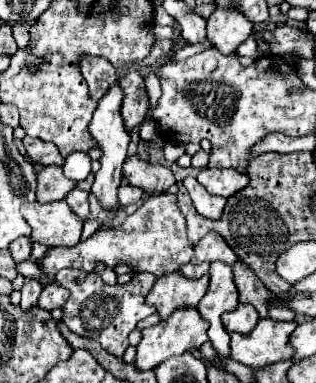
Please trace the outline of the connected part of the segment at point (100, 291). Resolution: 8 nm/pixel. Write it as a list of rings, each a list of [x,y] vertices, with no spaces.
[[[62,269],[56,275],[56,283],[70,291],[68,301],[62,307],[62,323],[76,335],[98,341],[108,353],[120,357],[128,347],[128,335],[138,321],[156,313],[154,307],[146,305],[144,299],[150,293],[156,277],[150,273],[134,273],[126,285],[106,285],[98,273],[80,273],[80,269]]]

